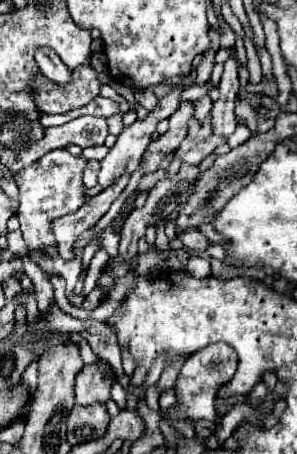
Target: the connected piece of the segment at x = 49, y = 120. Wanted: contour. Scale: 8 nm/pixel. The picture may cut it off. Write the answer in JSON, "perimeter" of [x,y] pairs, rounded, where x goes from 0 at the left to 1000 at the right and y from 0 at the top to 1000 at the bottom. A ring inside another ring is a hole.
{"perimeter":[[[249,242],[222,247],[222,251],[148,251],[148,256],[141,256],[141,273],[162,282],[162,278],[195,278],[195,273],[215,273],[215,269],[229,269],[229,264],[242,264],[242,260],[256,260]]]}

